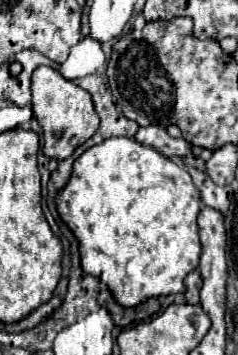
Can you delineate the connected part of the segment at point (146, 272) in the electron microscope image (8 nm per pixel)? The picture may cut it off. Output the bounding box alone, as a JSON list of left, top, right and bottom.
[58,137,202,307]

